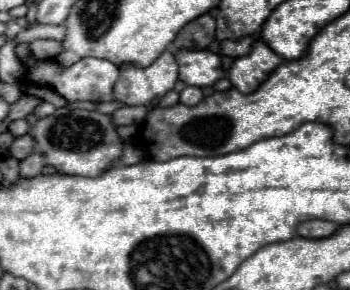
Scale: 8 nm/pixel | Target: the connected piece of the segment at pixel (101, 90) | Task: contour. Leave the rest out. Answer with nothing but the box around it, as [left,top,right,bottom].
[17,45,119,101]

